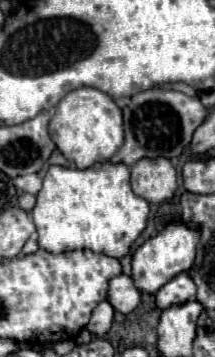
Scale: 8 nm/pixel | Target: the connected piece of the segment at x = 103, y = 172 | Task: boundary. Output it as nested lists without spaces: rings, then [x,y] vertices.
[[[95,164],[87,170],[79,168],[63,168],[63,166],[49,166],[43,188],[37,194],[37,204],[33,208],[33,220],[37,226],[39,246],[51,254],[61,254],[67,250],[89,248],[93,252],[101,252],[113,258],[123,258],[129,254],[133,242],[141,236],[149,220],[149,202],[135,196],[131,190],[131,170],[125,164]]]

